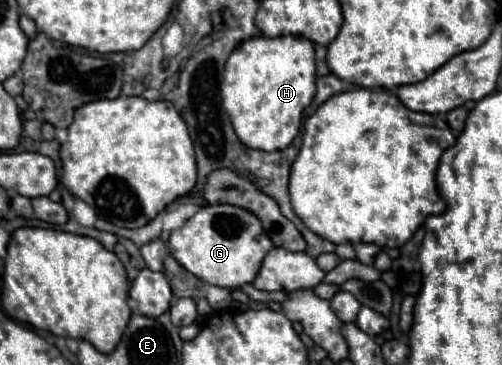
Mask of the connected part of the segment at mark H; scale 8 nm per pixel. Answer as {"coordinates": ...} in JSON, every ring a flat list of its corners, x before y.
{"coordinates":[[301,36,249,38,229,56,223,80,221,102,239,140,263,152,285,150,299,134,303,110,317,92,315,46]]}

